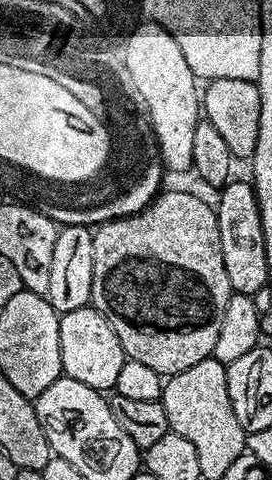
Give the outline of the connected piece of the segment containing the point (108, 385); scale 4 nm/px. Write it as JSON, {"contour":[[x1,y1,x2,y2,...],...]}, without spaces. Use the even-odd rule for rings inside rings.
{"contour":[[88,304,59,315,59,343,66,377,81,380,81,384,89,384,89,388,100,392,114,391,125,355,117,332,113,332,109,320,105,320,99,310]]}

